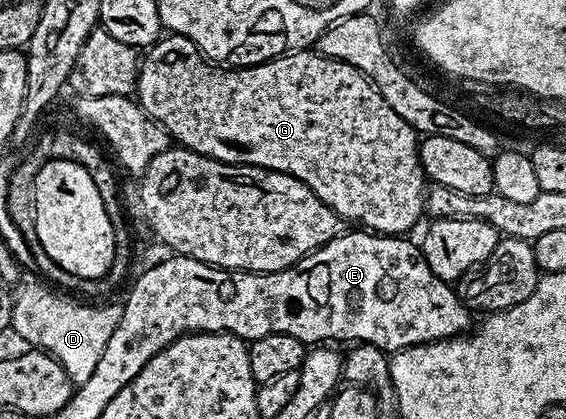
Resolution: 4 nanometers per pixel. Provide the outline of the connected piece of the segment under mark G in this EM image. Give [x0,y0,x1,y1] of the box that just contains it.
[137,33,425,237]

